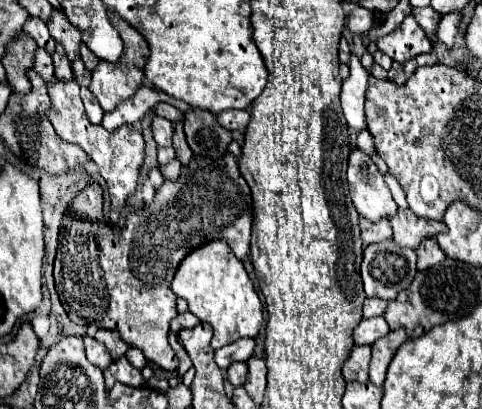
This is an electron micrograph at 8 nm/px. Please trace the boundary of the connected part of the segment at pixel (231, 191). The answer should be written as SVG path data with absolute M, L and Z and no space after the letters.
M228 152L222 158L202 158L196 156L188 166L182 166L176 182L164 182L152 200L152 218L142 224L142 238L124 240L124 236L114 232L110 226L102 224L102 196L100 186L96 182L88 182L88 186L74 196L72 204L66 210L66 216L60 226L58 236L58 252L54 258L54 282L60 302L74 324L98 324L102 328L116 328L120 336L134 348L140 348L146 360L158 364L160 368L172 372L178 368L178 358L168 344L170 320L176 312L176 294L170 290L170 282L174 278L180 262L194 248L212 242L224 240L236 258L244 260L250 250L250 228L252 228L252 196L246 180L238 170L236 158Z

